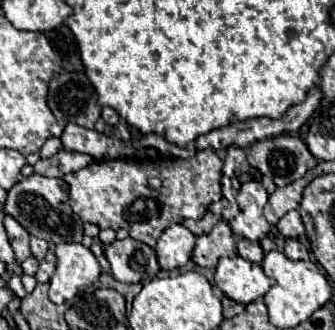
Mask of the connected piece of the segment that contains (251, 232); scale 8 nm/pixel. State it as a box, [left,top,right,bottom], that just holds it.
[229,182,271,240]

